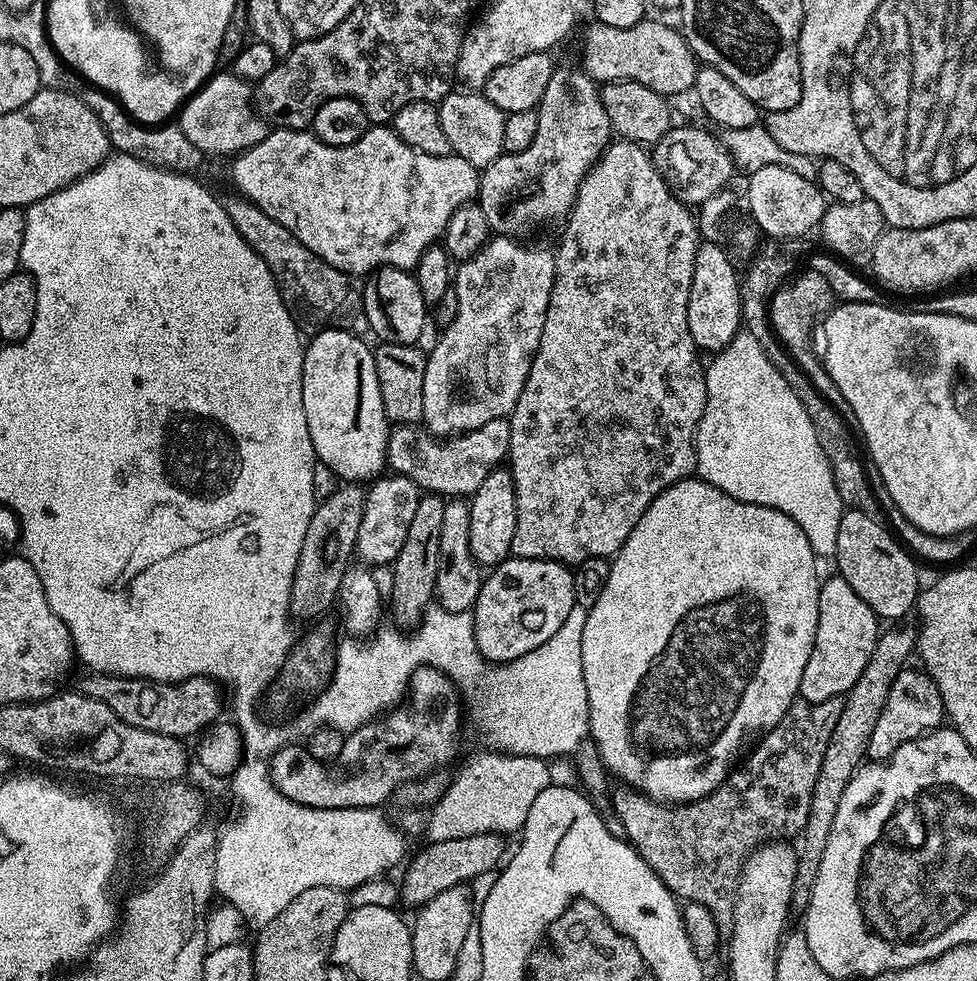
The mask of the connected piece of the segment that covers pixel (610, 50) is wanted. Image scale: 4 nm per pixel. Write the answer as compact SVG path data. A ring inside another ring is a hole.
M651 18L639 20L634 26L606 26L592 22L584 36L584 73L597 82L638 82L669 98L683 92L691 93L696 86L698 61L683 35L673 25L672 28Z

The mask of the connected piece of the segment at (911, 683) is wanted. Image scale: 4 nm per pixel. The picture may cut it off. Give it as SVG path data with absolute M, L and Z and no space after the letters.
M905 666L894 678L894 686L890 686L890 695L886 698L886 706L882 706L882 715L874 725L874 734L870 734L867 759L872 762L888 760L898 746L910 742L945 723L946 713L942 694L938 694L938 686L931 680L927 672L919 667Z

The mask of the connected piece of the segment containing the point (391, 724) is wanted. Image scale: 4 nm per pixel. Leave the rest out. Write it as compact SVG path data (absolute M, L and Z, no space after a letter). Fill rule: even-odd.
M421 666L408 682L406 703L347 733L342 754L338 754L336 760L325 766L308 753L307 747L280 748L270 761L270 775L283 796L307 807L380 808L399 793L401 786L435 773L447 760L455 758L460 748L460 716L462 720L462 704L452 679L437 668Z

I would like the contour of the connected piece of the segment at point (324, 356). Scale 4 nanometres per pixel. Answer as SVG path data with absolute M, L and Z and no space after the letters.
M328 328L307 341L302 362L302 410L306 410L306 426L310 426L310 442L314 442L316 459L330 466L344 482L372 482L385 471L388 463L387 444L390 421L382 406L382 390L378 390L378 374L374 370L373 349L360 341L359 335Z

